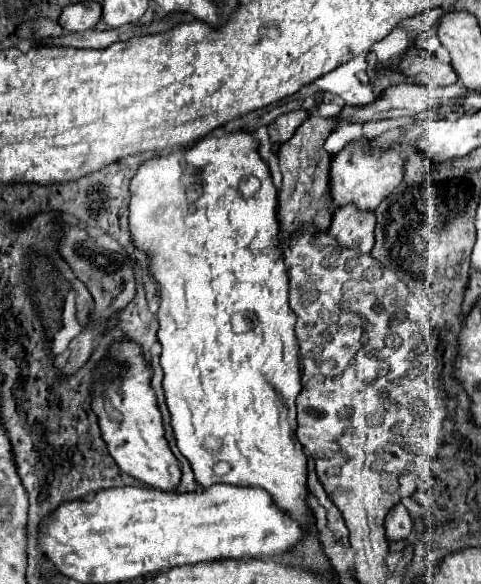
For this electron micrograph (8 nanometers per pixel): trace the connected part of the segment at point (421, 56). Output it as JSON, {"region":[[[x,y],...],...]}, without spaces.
{"region":[[[415,45],[409,47],[399,69],[403,75],[413,77],[419,85],[435,83],[435,87],[443,87],[443,85],[457,83],[457,73],[453,71],[451,65],[437,61],[431,53],[427,53],[421,47],[415,47]]]}

